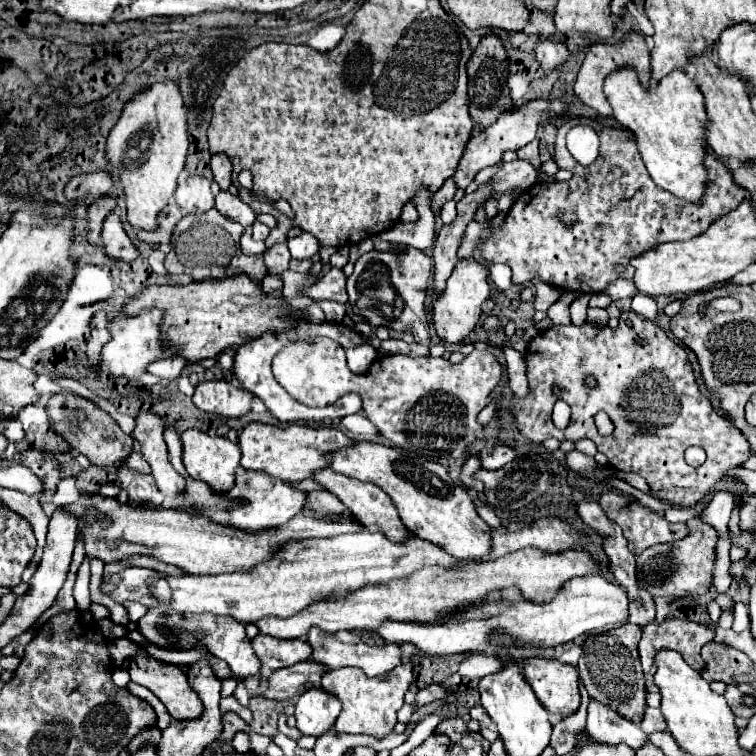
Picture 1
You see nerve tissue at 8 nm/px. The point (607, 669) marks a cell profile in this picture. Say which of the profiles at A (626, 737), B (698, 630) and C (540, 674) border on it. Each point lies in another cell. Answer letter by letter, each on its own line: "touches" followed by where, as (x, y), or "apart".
A: touches (614, 709)
B: touches (640, 661)
C: touches (578, 674)

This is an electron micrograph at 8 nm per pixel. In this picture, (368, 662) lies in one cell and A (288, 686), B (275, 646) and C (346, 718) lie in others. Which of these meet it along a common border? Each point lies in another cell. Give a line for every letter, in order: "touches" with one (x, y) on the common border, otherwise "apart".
A: touches (319, 663)
B: touches (311, 648)
C: touches (364, 671)

